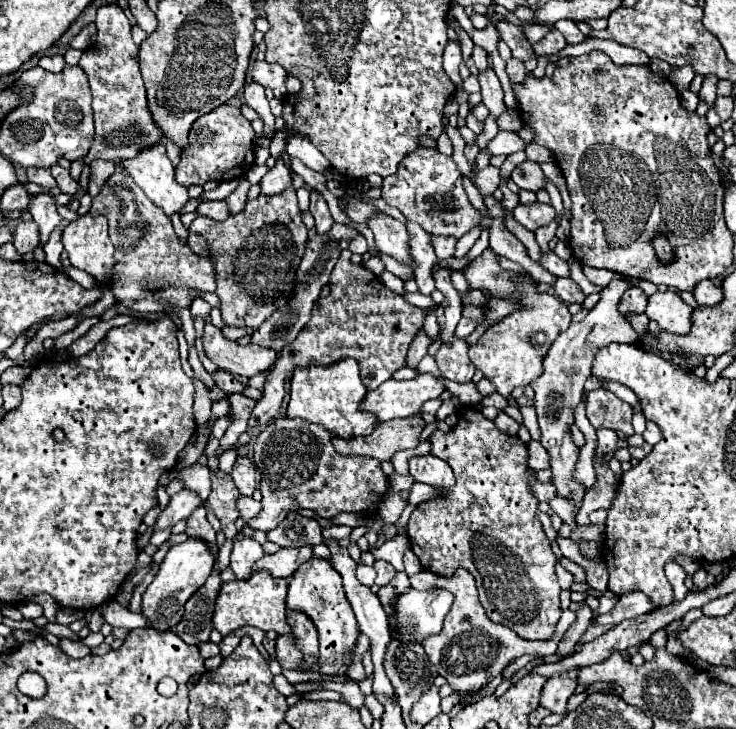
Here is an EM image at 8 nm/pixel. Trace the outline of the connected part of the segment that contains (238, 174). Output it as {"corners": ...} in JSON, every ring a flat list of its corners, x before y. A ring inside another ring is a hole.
{"corners":[[222,104,216,110,204,114,192,124,190,144,180,154,180,164,176,166,176,182,182,186,206,184,208,180,226,182,242,178,254,164,254,130,250,122,240,114,240,108,234,104]]}

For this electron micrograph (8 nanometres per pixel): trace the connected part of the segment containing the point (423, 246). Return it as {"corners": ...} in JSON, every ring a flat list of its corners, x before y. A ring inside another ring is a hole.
{"corners":[[406,222,406,228,410,234,408,246,410,246,410,256,414,260,412,272,414,272,414,280,418,284,418,292,430,294,436,289,430,272,432,272,432,266,438,262,434,248,430,244,430,234,426,234,418,224,412,224,412,222]]}

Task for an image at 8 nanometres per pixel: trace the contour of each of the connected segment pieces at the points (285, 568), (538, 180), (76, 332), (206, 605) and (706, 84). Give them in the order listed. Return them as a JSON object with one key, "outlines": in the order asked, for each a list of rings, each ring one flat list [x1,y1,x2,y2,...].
{"outlines":[[[306,544,302,548,280,548,272,556,264,556,260,562,254,564,254,570,270,570,274,578,292,578,294,570,302,562,308,562,312,558,312,546]],[[522,162,518,164,514,170,512,170,512,180,518,184,518,188,522,190,532,190,532,192,538,192,538,190,544,190,546,188,546,176,540,168,540,164,536,162]],[[101,316,84,319,74,330,64,333,54,340,54,349,66,350,75,340,82,337,93,325,100,321]],[[216,568,206,584,192,594,192,598,186,602,186,612,182,620,176,626,176,634,192,646,200,646,204,642,210,642,210,632,214,630,212,614,214,614,214,602,218,598,218,590,222,586,220,570]],[[712,74,706,76,704,82,702,82,702,90,700,90,698,96,700,96,702,100,706,100,708,106,712,106,714,100,716,100,716,84,718,84,718,78,714,78]]]}

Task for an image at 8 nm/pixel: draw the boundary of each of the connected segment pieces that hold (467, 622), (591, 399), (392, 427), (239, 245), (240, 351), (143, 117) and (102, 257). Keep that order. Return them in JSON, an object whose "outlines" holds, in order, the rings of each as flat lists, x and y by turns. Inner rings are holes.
{"outlines":[[[422,570,418,574,412,574,410,582,412,582,412,588,416,588,416,590,442,588,442,590,452,592,452,596,454,596,452,608,448,612,448,618,444,620,444,628,440,630,440,634,424,638,424,642,422,642,422,648,424,648,428,660,436,666,436,672,448,680,448,684,452,686,454,692,470,692,470,690,482,688,492,678,502,674,502,670,508,666,508,662,512,658,518,658,524,654,550,656,558,648,560,640,554,640,554,638,550,638,546,642,524,640,518,634,514,634,508,626,490,622,490,618,486,616,486,610,482,608,482,604,478,600,474,578,466,570,458,570,450,578,442,578,438,574,432,574,430,570]],[[598,388,588,392,586,416,594,428,610,428,632,436,632,406,622,402,612,392]],[[420,414,410,418,394,418,382,422,370,436,358,438,334,438,334,448,344,456,370,456,380,462,390,460,398,450,416,448,426,422]],[[290,186,290,190,284,190,282,194,248,200,240,214,234,214,224,222,198,216,190,224,188,246,214,264,218,278,216,294,222,300,220,312,228,326,258,328,274,310,290,300,294,274,308,240,308,230,300,216,296,190]],[[210,322,204,324,202,332,204,354,220,368,234,376,252,378,258,372,264,372,276,358,274,350,262,348,258,344,240,346,234,340,228,340,218,328]],[[106,4,98,8,96,14,96,42,84,50,80,68,88,76,90,92,92,92,92,108,96,122,96,136,90,152,84,162,92,164,92,160,102,158,110,162,122,162,138,154,138,150,146,150,146,146,154,146,162,142,162,130,154,126,146,88,140,74,138,62,138,46,132,40,132,26,124,16,118,4]],[[80,216,76,222,70,222,70,226,62,234,64,250,68,252,68,260,74,268,80,268,94,276,98,284,106,284,110,280,110,270,114,268,114,246,108,238,108,220,104,216]]]}

